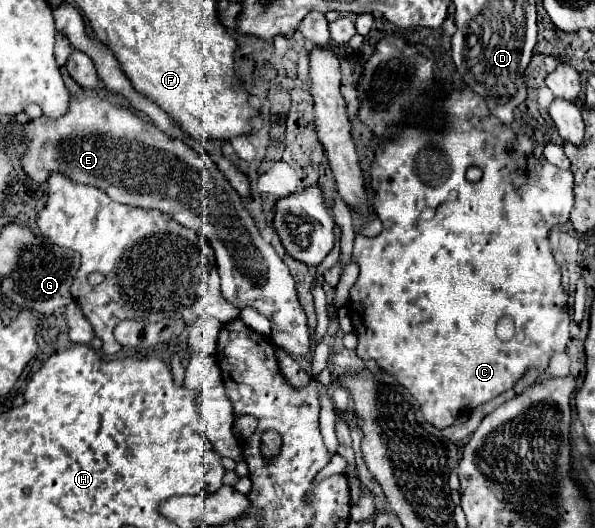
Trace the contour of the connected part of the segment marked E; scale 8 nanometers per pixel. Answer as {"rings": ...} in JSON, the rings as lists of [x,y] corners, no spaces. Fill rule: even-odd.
{"rings":[[[58,33],[54,55],[68,93],[72,95],[70,107],[60,119],[40,117],[26,123],[28,149],[22,157],[22,167],[28,177],[42,183],[48,179],[48,173],[60,171],[78,183],[106,191],[118,203],[158,209],[176,219],[176,223],[204,235],[216,255],[224,299],[234,307],[252,307],[268,317],[272,323],[272,339],[278,347],[294,355],[308,353],[310,333],[296,297],[294,279],[272,245],[262,239],[236,189],[210,157],[198,153],[192,145],[172,139],[132,111],[112,105],[110,93],[102,93],[100,97],[76,85],[66,73],[66,61],[74,51],[70,41]]]}

